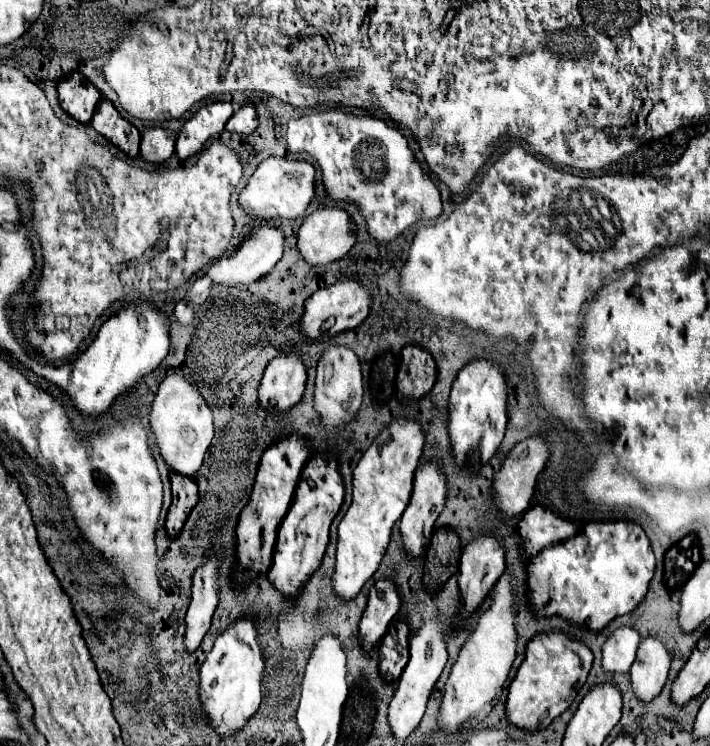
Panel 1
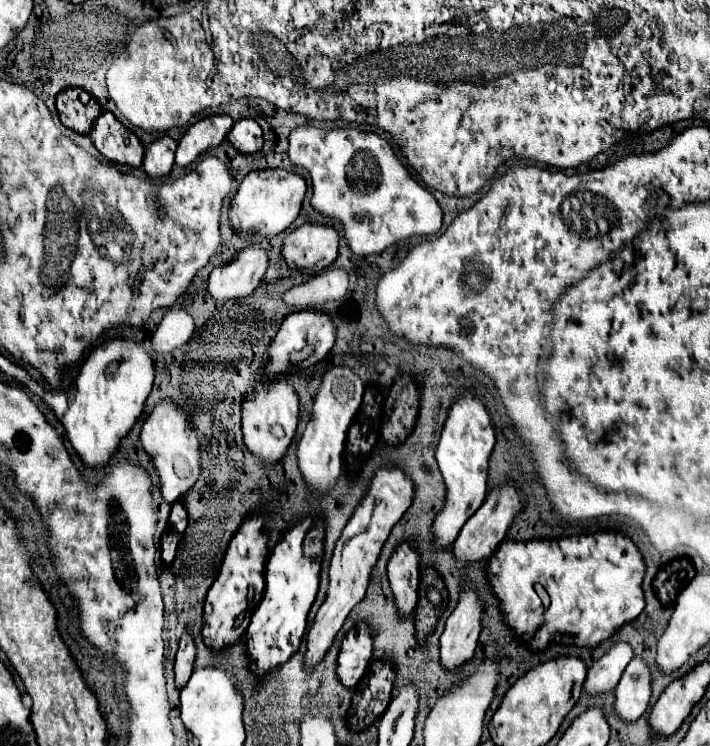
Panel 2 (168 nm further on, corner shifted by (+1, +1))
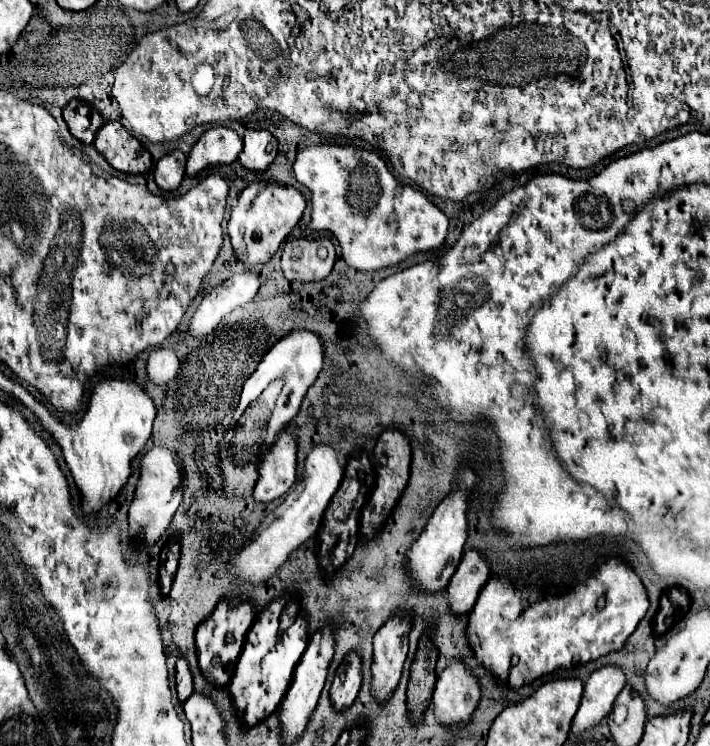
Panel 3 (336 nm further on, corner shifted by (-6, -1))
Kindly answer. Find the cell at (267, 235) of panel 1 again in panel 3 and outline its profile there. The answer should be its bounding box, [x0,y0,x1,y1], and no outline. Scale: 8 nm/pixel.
[188,270,262,338]

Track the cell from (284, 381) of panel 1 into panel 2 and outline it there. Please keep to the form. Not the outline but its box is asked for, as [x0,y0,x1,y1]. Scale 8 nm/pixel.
[241,380,299,466]

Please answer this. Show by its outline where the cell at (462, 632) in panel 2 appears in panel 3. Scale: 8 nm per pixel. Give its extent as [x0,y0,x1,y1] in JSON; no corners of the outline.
[434,658,480,724]

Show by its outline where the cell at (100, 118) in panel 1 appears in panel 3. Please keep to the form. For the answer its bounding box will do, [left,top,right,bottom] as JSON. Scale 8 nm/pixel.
[94,122,152,174]

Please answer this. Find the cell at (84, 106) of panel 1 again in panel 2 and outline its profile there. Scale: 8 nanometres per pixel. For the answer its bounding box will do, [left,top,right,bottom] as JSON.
[57,88,101,134]

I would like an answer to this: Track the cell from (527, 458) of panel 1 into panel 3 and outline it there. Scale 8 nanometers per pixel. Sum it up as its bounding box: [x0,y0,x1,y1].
[448,548,490,614]

